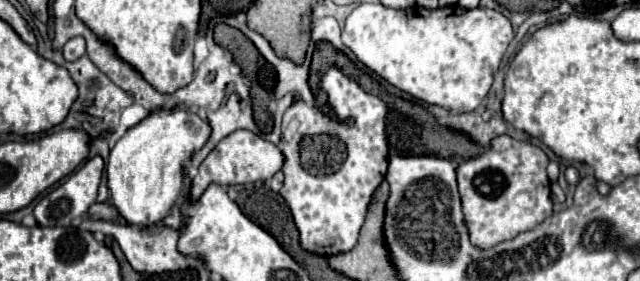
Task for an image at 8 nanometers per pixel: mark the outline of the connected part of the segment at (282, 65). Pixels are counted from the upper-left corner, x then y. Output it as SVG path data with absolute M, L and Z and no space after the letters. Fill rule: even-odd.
M260 33L254 37L248 37L248 39L258 47L258 51L264 55L264 59L268 63L272 63L272 67L276 69L276 75L278 75L278 85L274 89L276 99L282 99L286 93L294 93L294 95L300 95L304 101L314 103L314 93L308 85L306 65L296 65L290 59L280 59L274 53L274 49L270 47L270 43L266 41L266 37L262 37Z

